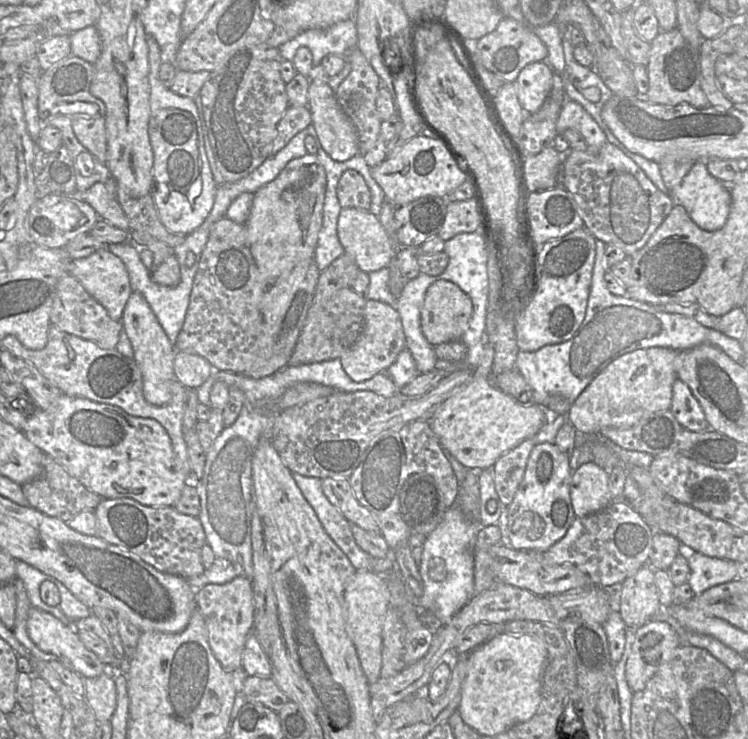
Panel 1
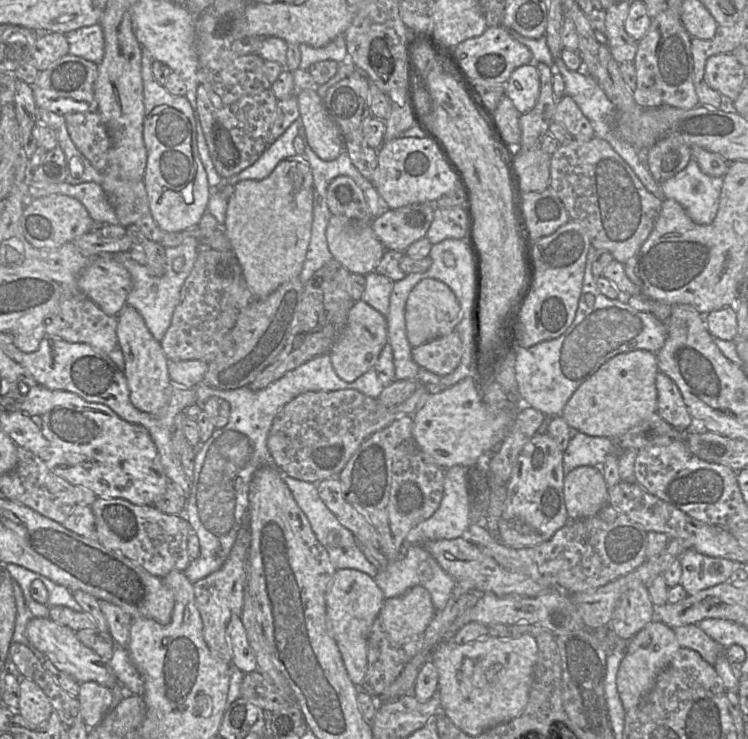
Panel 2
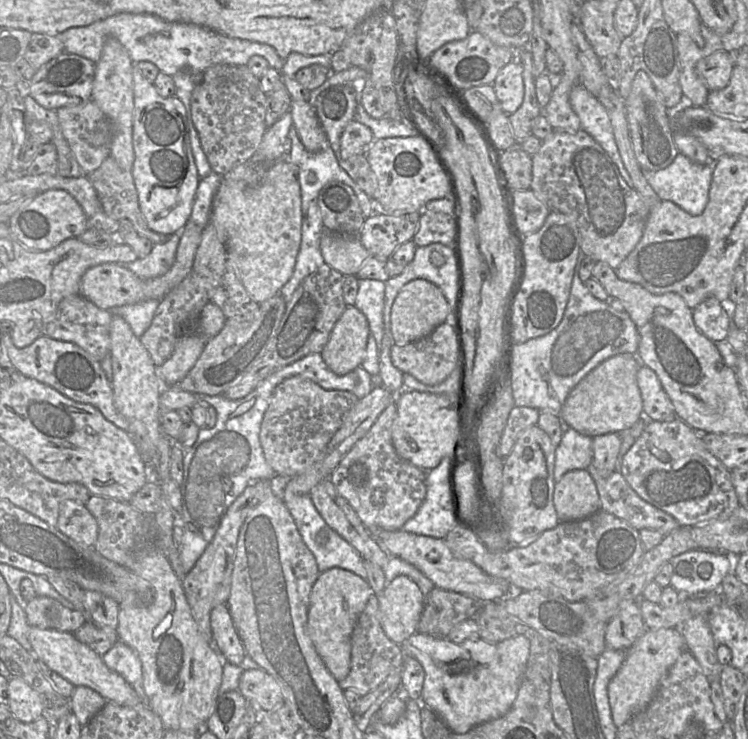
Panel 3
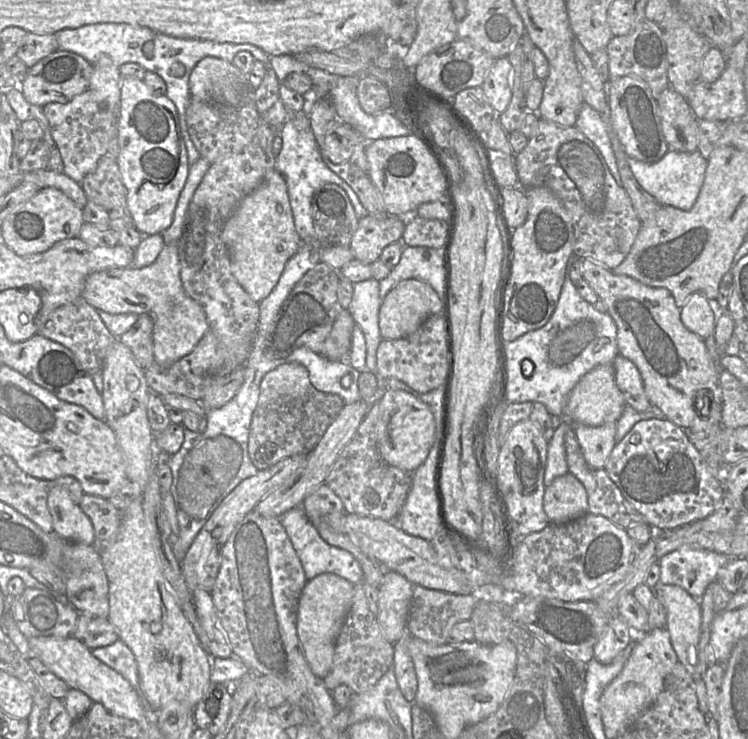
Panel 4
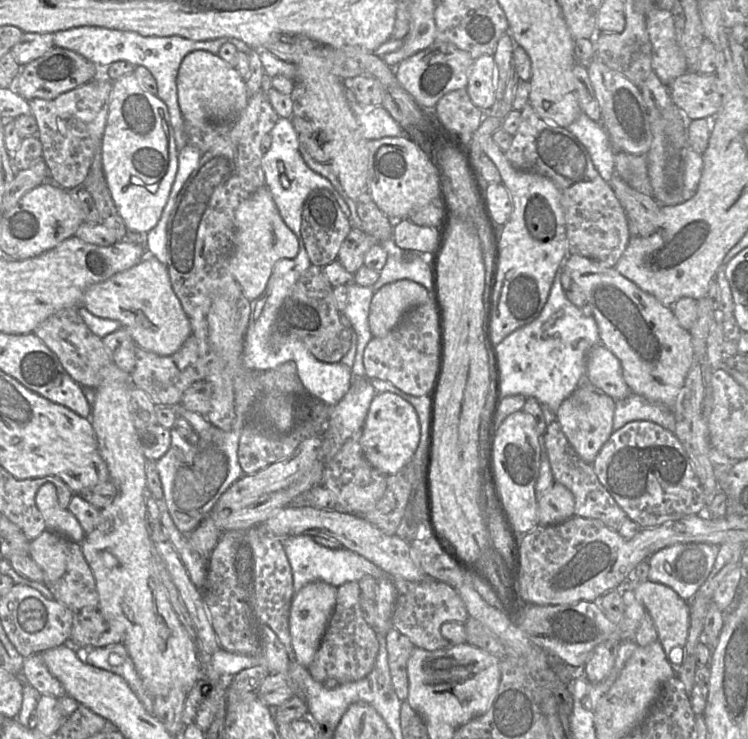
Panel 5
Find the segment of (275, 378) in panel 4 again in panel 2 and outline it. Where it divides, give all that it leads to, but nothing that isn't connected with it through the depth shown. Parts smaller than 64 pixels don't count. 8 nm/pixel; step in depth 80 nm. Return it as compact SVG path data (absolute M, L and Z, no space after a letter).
M421 385L409 399L398 405L385 405L378 398L352 389L300 394L273 420L267 438L269 453L284 477L312 483L337 478L367 438L396 420L413 418L436 392Z

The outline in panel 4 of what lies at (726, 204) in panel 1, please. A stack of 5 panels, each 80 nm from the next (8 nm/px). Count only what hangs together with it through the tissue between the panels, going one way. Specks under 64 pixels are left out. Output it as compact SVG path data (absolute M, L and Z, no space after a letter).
M669 151L656 163L644 163L631 157L627 159L638 184L661 205L670 205L681 210L690 210L695 204L704 182L708 159L698 151Z

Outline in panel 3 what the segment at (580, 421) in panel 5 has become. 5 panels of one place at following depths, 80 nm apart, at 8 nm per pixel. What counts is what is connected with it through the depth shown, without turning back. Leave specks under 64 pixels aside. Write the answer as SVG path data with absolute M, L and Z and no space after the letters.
M608 433L592 437L592 466L602 477L608 477L618 471L621 449L621 436L618 433Z

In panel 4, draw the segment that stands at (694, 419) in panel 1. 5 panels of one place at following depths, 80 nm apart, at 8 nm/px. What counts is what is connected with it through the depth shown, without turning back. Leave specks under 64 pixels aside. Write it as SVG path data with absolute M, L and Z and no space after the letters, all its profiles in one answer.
M617 355L611 362L615 371L616 384L628 405L638 412L648 412L654 407L648 399L641 374L630 360Z

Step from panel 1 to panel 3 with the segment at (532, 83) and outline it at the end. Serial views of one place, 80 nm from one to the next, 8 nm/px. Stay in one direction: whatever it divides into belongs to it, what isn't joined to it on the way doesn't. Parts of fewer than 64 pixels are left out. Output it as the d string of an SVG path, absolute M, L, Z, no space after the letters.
M515 59L500 70L493 83L501 109L508 114L517 111L523 102L523 71L522 64Z

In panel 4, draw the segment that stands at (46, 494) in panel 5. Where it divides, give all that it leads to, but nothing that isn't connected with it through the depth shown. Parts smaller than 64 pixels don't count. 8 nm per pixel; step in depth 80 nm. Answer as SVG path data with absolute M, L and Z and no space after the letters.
M60 486L53 487L47 497L47 506L53 521L52 532L66 541L93 546L94 527L90 518Z

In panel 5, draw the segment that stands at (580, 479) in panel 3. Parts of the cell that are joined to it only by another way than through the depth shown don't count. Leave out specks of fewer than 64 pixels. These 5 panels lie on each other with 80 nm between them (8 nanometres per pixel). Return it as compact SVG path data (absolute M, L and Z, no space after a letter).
M553 485L538 497L538 518L540 525L560 524L574 517L575 499L572 492L564 485Z

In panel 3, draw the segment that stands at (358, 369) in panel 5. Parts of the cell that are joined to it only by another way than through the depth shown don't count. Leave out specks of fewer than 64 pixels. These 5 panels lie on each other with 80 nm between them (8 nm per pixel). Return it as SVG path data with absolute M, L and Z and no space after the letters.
M359 279L358 293L354 302L366 317L370 336L374 338L377 346L382 345L386 316L385 282L376 279Z

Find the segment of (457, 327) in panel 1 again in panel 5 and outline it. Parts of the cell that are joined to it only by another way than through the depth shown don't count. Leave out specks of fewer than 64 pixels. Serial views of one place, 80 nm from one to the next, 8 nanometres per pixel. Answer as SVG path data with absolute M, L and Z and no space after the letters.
M400 279L389 283L375 291L369 309L368 323L373 337L384 337L400 322L403 315L410 309L432 301L435 311L438 311L438 297L431 289L429 292L423 285L408 279Z

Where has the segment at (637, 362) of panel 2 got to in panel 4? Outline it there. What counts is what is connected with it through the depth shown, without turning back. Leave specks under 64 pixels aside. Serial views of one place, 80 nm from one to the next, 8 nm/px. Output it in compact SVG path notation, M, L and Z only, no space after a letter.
M611 363L599 365L586 374L574 387L567 401L563 420L571 424L582 424L591 427L607 423L617 423L627 402L615 380L615 371Z

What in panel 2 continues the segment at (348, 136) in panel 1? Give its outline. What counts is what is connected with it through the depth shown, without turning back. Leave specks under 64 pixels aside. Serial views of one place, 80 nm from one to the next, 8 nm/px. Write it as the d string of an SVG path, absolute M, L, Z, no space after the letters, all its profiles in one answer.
M306 89L297 92L296 99L307 145L325 161L336 159L344 151L343 139L326 112L322 97L316 90Z

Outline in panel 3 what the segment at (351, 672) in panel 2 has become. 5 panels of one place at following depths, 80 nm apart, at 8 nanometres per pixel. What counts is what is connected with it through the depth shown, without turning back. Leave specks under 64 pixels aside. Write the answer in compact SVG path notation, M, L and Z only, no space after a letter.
M341 568L322 572L312 587L307 618L308 633L318 655L339 682L350 671L351 635L372 594L366 579Z

